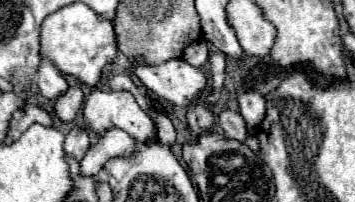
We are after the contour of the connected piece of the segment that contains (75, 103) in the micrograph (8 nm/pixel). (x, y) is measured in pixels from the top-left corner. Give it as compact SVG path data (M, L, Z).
M81 84L69 86L69 90L65 94L61 94L55 102L55 116L63 122L71 122L75 118L77 110L81 108L81 102L83 102Z

